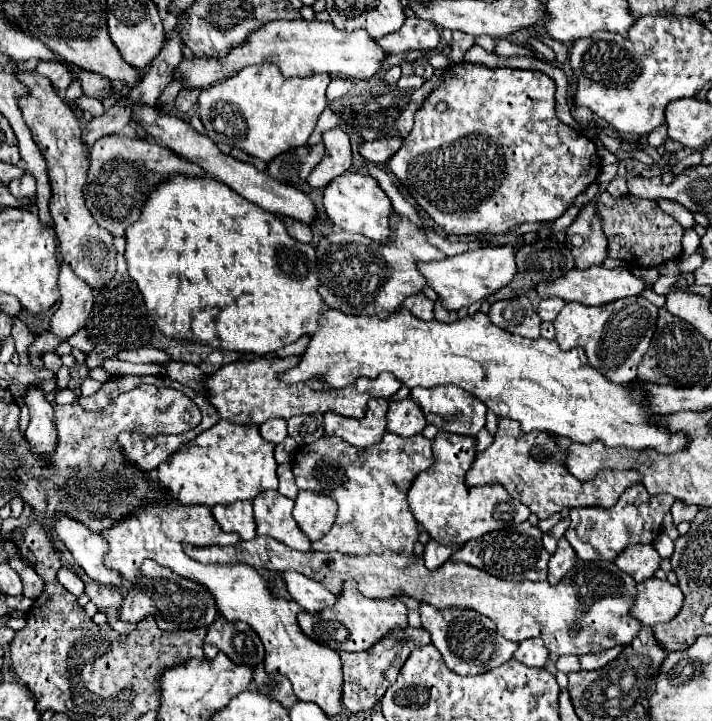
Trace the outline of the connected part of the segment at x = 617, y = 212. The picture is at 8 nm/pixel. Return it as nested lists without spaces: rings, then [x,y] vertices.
[[[601,193],[598,198],[597,210],[602,218],[602,229],[609,241],[607,253],[611,259],[621,259],[637,267],[657,267],[681,255],[683,227],[671,215],[667,215],[657,205],[657,201],[639,199],[633,195],[611,197],[609,193]]]

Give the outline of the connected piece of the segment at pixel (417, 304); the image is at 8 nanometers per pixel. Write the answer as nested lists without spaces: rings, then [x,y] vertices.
[[[415,293],[413,297],[407,297],[407,299],[403,301],[403,307],[409,309],[415,317],[419,317],[419,319],[423,319],[423,321],[433,319],[433,305],[435,305],[435,303],[433,303],[427,295],[423,295],[423,293]]]

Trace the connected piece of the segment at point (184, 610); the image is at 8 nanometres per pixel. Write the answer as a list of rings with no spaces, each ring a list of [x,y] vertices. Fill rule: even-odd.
[[[143,561],[137,583],[131,589],[127,589],[119,613],[123,621],[131,621],[131,623],[137,623],[147,615],[153,615],[159,629],[163,631],[207,627],[215,617],[219,617],[217,603],[213,601],[211,593],[203,585],[197,585],[187,577],[177,577],[177,573],[171,573],[171,569],[165,569],[155,561]]]

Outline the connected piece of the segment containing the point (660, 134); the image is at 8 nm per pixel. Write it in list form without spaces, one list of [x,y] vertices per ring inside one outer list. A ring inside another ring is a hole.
[[[659,125],[657,129],[653,129],[653,131],[647,135],[647,143],[649,143],[651,147],[661,147],[665,139],[667,139],[667,127],[665,127],[665,125]]]

